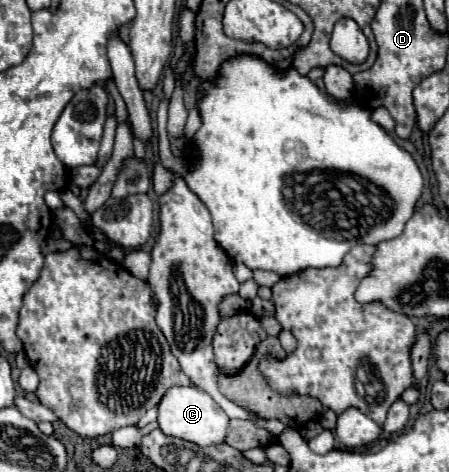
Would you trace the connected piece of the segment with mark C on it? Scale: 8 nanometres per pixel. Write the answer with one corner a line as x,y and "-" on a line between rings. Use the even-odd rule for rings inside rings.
172,387
160,401
158,409
158,425
166,435
180,437
184,441
192,441
200,447
204,445
220,445
226,441
228,433
228,415
222,407
204,391
196,387

